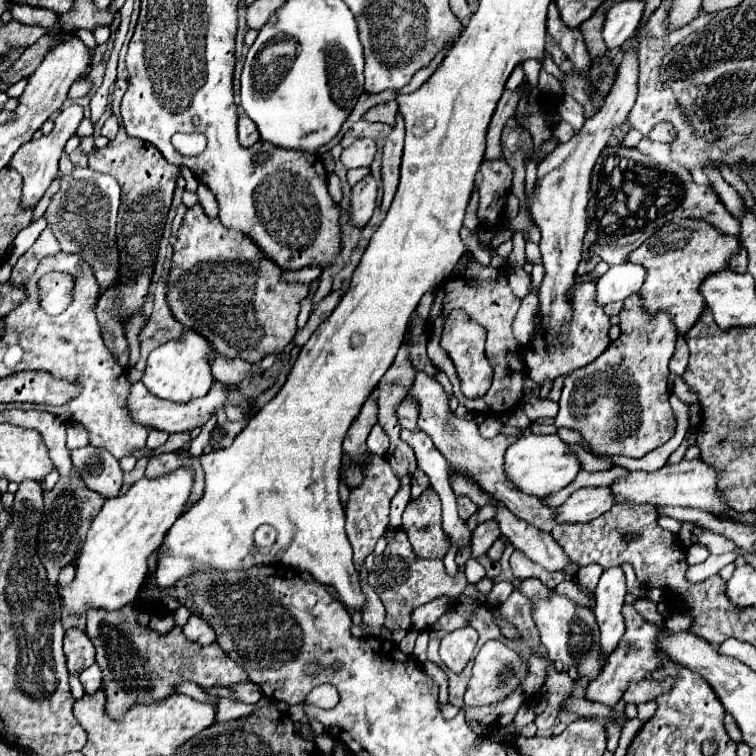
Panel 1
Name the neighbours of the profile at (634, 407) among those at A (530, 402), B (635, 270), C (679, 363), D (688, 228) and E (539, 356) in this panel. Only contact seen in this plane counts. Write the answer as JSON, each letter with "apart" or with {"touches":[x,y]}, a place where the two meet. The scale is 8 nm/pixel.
{"A":{"touches":[558,410]},"B":{"touches":[630,295]},"C":{"touches":[673,353]},"D":{"touches":[658,310]},"E":{"touches":[590,362]}}

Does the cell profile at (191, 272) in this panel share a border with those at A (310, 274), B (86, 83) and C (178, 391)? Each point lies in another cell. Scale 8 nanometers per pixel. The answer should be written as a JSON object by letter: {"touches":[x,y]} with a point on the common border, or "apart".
{"A":{"touches":[292,282]},"B":"apart","C":{"touches":[203,337]}}

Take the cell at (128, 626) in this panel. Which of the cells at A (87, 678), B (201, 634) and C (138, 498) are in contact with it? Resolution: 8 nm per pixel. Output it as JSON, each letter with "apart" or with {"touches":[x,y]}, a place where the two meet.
{"A":{"touches":[101,672]},"B":{"touches":[193,640]},"C":{"touches":[107,610]}}

